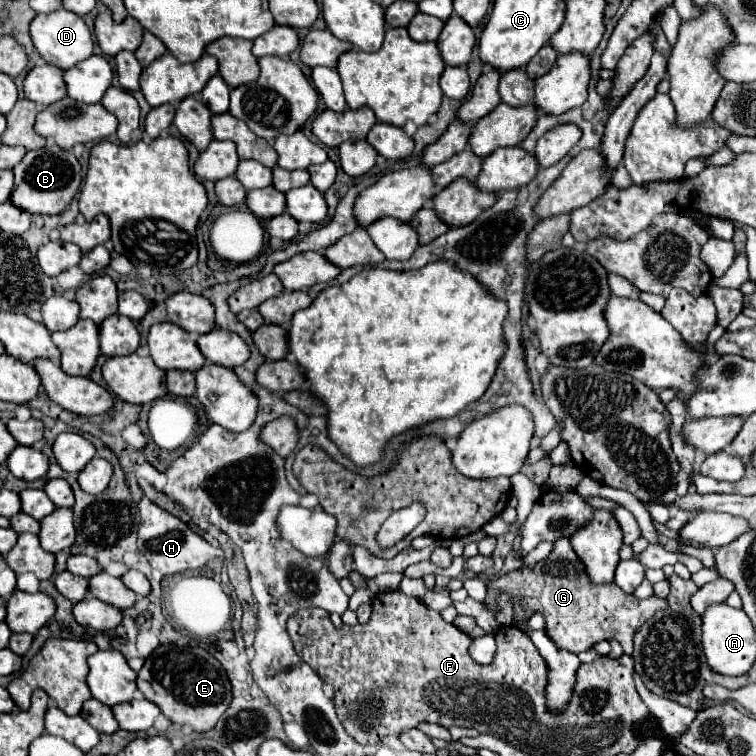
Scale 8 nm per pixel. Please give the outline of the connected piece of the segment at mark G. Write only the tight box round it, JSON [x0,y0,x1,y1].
[485,538,665,654]

